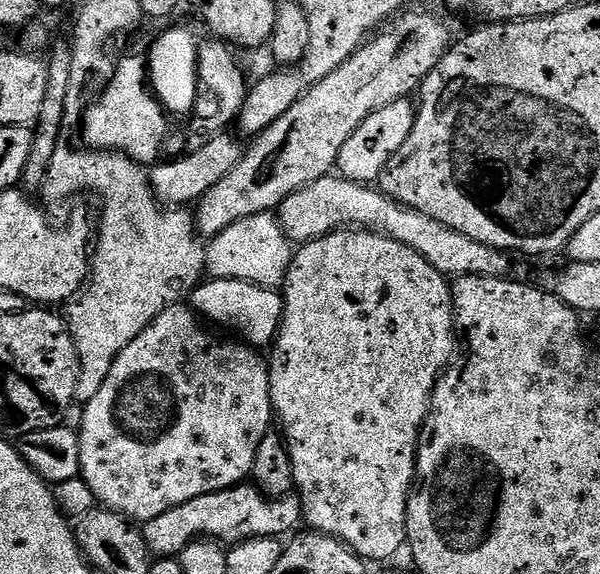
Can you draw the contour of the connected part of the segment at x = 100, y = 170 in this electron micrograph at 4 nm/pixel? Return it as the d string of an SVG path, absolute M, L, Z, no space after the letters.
M66 140L59 141L40 194L50 202L62 202L87 190L98 194L102 201L102 223L97 223L96 241L88 262L88 285L81 297L65 307L64 313L78 353L74 397L85 404L108 380L116 356L160 312L189 299L203 281L206 246L194 229L194 214L189 209L167 208L155 198L151 175L142 171L143 163L134 162L117 150L81 149L69 146Z

